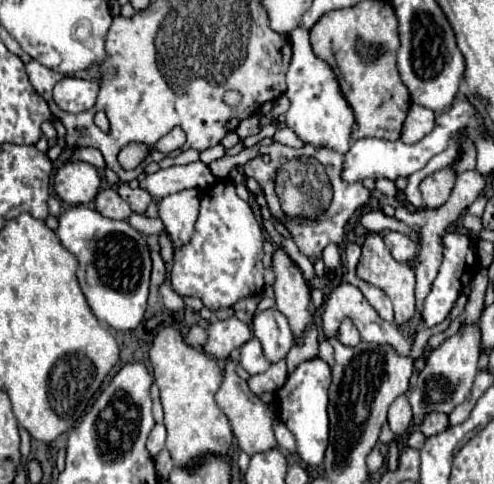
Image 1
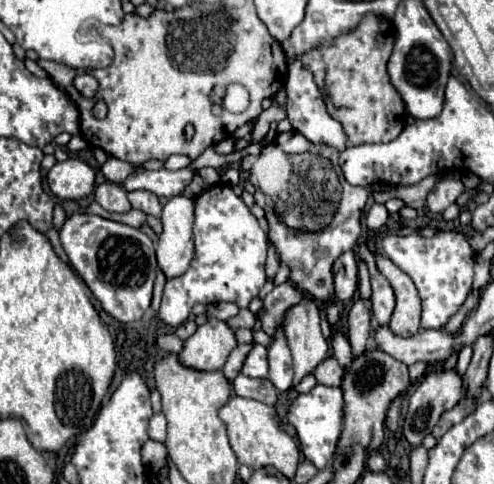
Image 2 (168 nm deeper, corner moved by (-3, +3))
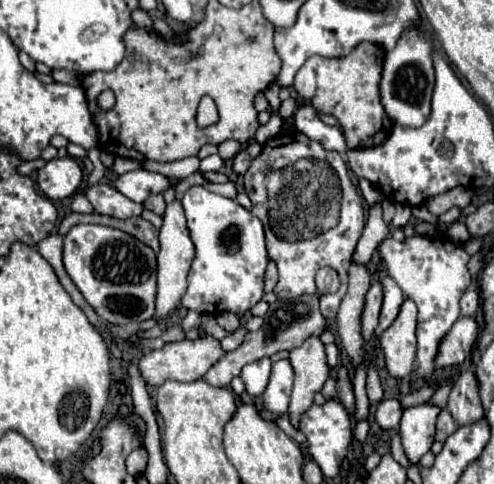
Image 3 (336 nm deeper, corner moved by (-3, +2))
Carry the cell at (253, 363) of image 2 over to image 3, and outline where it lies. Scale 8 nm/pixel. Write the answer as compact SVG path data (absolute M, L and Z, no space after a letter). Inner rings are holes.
M267 357L245 365L243 371L241 371L241 379L247 387L247 393L249 395L261 395L267 387L269 373L271 373L271 361Z

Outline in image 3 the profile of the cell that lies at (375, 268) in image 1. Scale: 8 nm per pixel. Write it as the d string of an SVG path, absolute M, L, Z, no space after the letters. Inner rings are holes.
M405 297L397 319L379 337L387 369L393 377L405 377L413 371L417 351L415 327L417 327L417 307L415 303L411 303L411 299Z

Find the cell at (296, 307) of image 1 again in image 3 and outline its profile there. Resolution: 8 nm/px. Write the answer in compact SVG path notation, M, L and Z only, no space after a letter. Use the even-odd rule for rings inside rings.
M319 337L305 339L301 347L295 347L295 351L289 351L289 361L295 371L289 419L297 427L299 417L311 407L313 395L321 391L325 379L329 377L329 365Z

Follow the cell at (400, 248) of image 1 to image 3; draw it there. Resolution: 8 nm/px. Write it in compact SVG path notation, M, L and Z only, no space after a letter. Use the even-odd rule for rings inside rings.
M387 237L379 245L379 253L385 261L387 273L397 281L407 297L411 297L419 309L417 319L417 375L431 377L433 373L433 357L437 353L437 345L443 335L451 329L451 325L459 319L459 299L471 283L471 275L467 269L469 253L463 251L457 243L445 237L407 237L405 241L395 241Z

